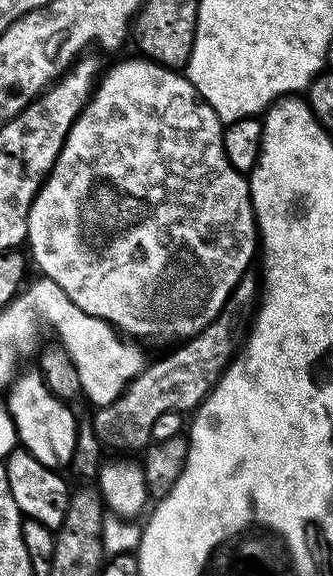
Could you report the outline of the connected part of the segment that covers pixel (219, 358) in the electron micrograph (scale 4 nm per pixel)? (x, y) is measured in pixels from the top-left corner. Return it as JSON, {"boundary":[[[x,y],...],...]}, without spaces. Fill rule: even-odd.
{"boundary":[[[253,275],[243,277],[226,300],[218,318],[202,326],[189,340],[183,340],[178,345],[179,349],[172,350],[167,357],[160,358],[152,365],[147,364],[115,401],[101,406],[93,414],[92,420],[101,444],[107,450],[119,449],[122,455],[137,454],[150,444],[152,427],[156,419],[164,415],[164,411],[182,413],[197,409],[241,349],[256,312],[259,296],[259,278]]]}

